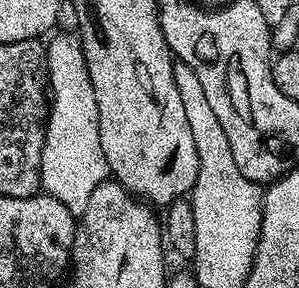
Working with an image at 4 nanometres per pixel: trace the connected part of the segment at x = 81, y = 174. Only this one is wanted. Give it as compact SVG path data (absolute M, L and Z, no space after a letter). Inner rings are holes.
M56 33L47 47L47 80L49 109L47 139L41 156L41 186L76 216L89 208L93 190L108 177L107 161L101 152L101 132L97 116L97 96L89 80L83 43L78 33Z

